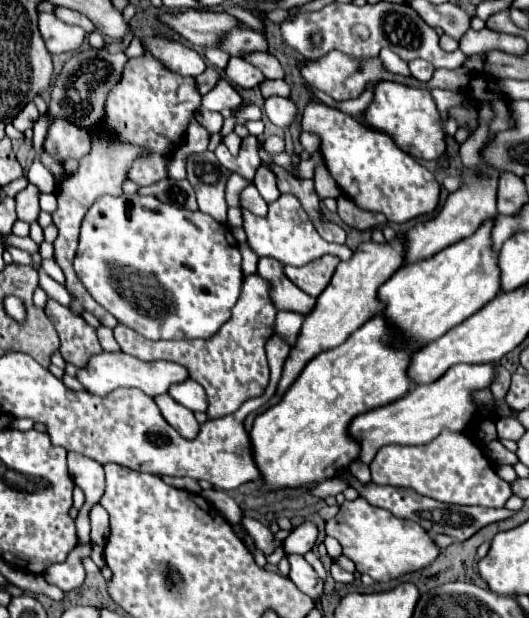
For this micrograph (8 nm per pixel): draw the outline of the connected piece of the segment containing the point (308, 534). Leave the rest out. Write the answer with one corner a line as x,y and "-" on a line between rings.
302,523
300,527
296,527
286,539
284,539
284,551
286,555
292,555
292,553
298,553
298,555
306,555
314,543
316,543
316,537
318,537
318,529
314,523

